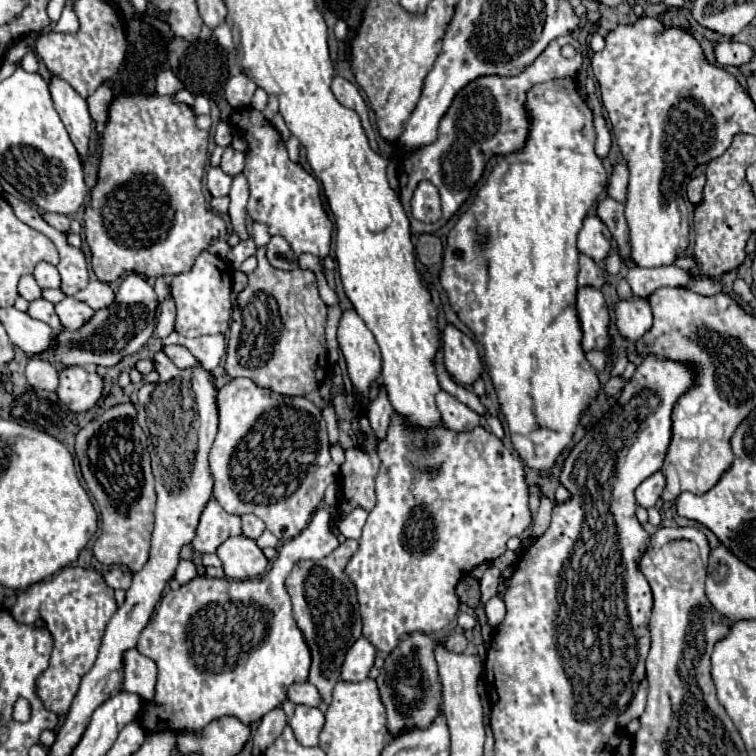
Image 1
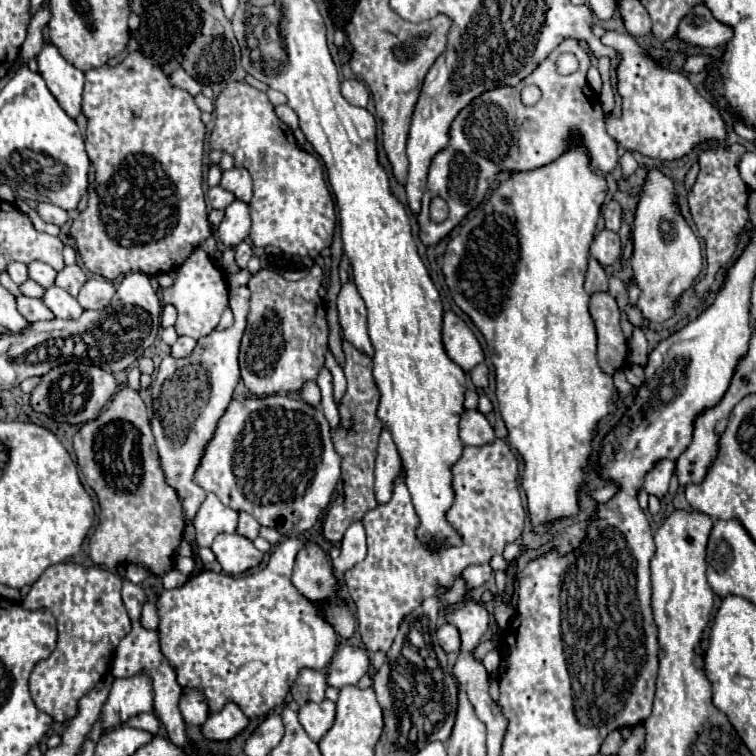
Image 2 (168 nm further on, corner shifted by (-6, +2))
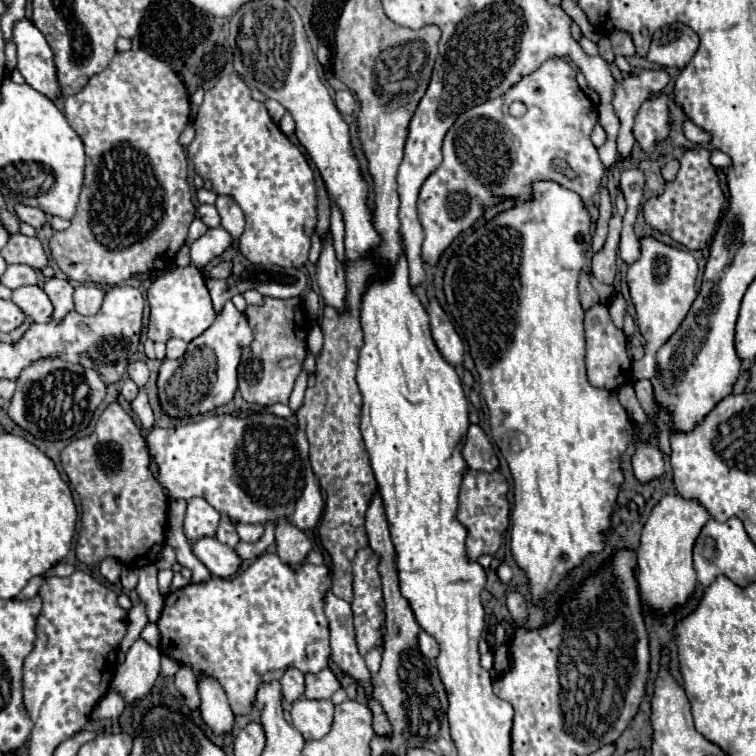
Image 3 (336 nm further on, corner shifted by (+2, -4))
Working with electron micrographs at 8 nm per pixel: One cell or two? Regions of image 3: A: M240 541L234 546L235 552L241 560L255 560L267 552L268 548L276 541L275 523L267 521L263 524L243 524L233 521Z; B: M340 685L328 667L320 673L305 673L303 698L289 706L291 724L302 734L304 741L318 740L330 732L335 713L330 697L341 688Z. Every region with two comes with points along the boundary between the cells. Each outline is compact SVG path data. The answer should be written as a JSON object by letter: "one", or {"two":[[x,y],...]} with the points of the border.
{"A":{"two":[[264,525],[262,536],[257,541],[240,541]]},"B":{"two":[[303,697],[316,698],[329,699]]}}

